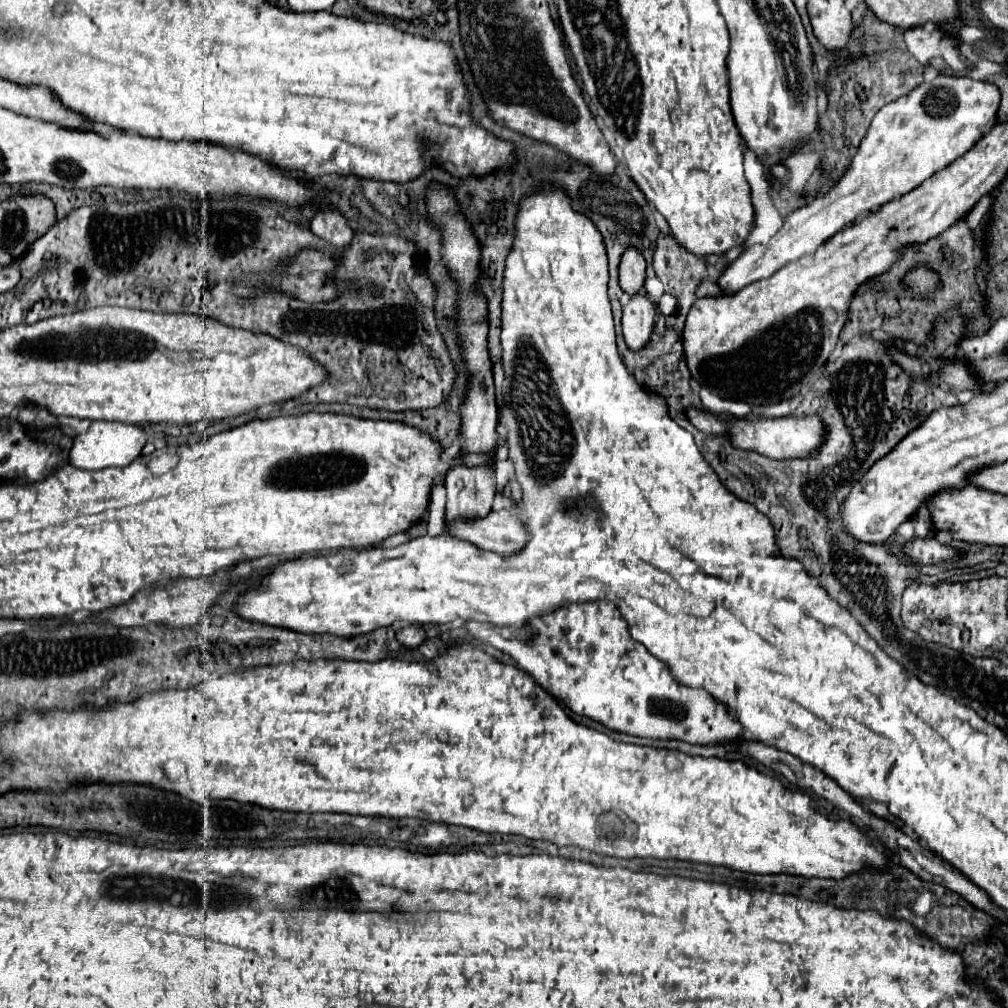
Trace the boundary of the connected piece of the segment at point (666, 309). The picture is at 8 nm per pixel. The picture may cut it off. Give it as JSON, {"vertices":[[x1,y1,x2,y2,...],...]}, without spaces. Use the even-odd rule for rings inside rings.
{"vertices":[[666,293,662,295,662,299,659,300,657,305,658,310,655,315,655,324,658,322,661,316,668,317,668,315,672,315,674,311,676,311,676,297,672,297,672,295],[662,299,664,299,664,303,662,303]]}

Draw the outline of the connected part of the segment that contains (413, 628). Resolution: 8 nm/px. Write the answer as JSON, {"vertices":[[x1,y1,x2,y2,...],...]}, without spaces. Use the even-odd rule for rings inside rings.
{"vertices":[[406,625,396,631,396,637,406,647,418,647,426,639,426,631,422,629,422,625]]}

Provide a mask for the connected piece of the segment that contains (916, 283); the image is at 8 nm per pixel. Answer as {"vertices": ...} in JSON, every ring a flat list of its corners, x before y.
{"vertices":[[918,265,910,271,910,275,906,275,906,283,908,287,912,287,914,291,932,291,938,285,938,275,934,275,934,271,926,269,924,265]]}

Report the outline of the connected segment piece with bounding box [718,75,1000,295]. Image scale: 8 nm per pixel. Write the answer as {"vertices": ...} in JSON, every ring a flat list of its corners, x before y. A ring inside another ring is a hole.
{"vertices":[[938,75,932,83,922,83,902,99,896,99,894,103,882,107,864,135,858,153,854,155,848,171,842,175,842,179,830,187,828,193,818,195,812,199,808,205,796,209,792,215,786,217,782,229,766,243,766,245,752,245,746,251,740,253,736,261,732,261,724,271,722,277,718,279,718,287,722,293,732,295,746,285,766,279,772,273,776,273,780,267,784,267,790,261,800,259,802,255,812,255,826,239,836,235,844,225,852,223,860,213,864,211,874,211,882,207,884,203,902,197,904,193,912,191,920,183,924,183,928,177,934,175,934,171,940,171,948,167,952,161,956,161,960,155,964,155,974,143,986,133,996,123,996,113,998,113,998,103,1000,103,1000,91,998,87,986,83,986,81,974,81,970,77,948,77,948,75]]}

